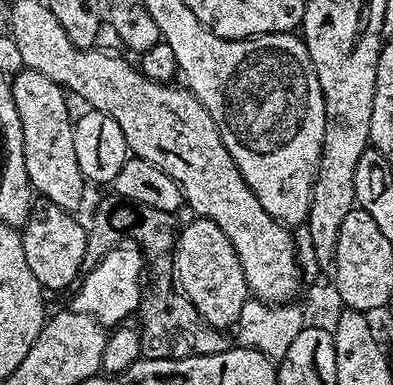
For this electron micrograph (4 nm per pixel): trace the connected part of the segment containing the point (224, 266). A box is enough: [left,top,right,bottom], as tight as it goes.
[173,217,249,329]

